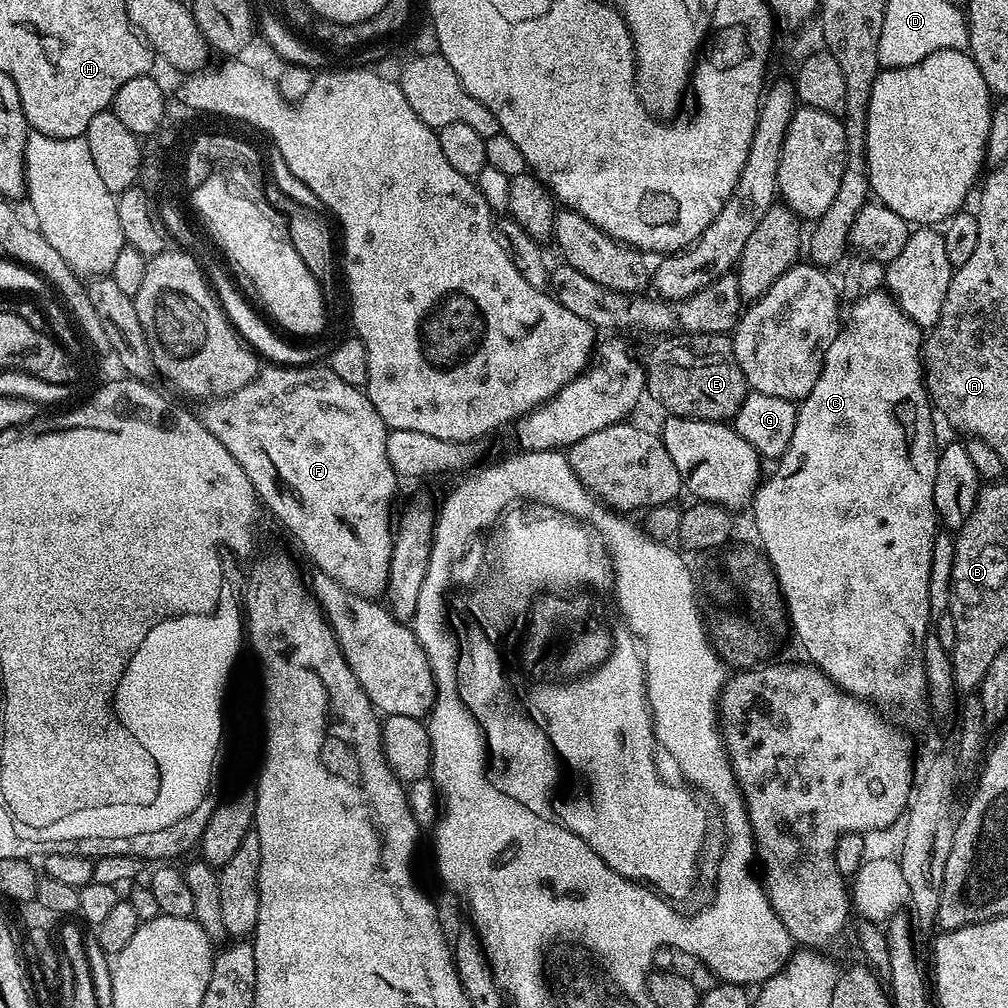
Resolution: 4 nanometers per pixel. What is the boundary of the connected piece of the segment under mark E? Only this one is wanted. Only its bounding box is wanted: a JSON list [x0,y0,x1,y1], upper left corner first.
[646,334,750,422]

